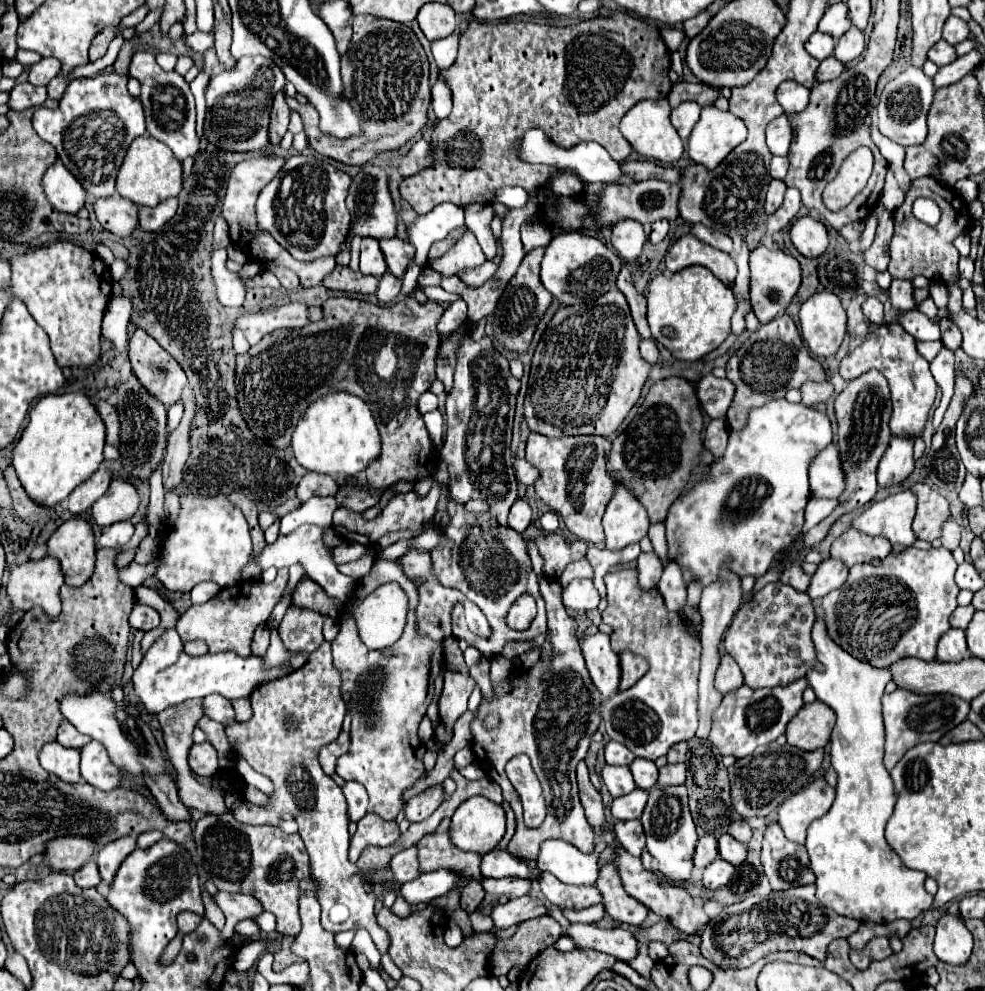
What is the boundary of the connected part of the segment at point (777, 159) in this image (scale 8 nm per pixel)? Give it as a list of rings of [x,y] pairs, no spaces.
[[[773,156],[771,160],[771,178],[783,180],[787,174],[787,158],[785,156]]]

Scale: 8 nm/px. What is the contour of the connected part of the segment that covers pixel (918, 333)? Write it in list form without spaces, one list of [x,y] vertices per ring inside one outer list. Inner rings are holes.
[[[919,310],[899,312],[895,322],[903,326],[905,332],[909,332],[915,340],[939,340],[939,324]]]

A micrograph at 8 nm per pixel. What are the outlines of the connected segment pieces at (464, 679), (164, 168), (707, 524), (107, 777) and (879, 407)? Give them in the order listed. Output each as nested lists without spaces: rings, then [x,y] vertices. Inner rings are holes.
[[[443,670],[443,690],[437,700],[439,720],[447,728],[447,738],[453,734],[453,724],[467,710],[467,700],[475,688],[475,680],[463,674]]]
[[[141,136],[131,142],[123,166],[117,174],[117,192],[123,198],[133,200],[139,208],[157,206],[159,202],[177,196],[181,192],[181,186],[183,186],[181,162],[173,156],[173,152],[165,144],[153,140],[151,136]]]
[[[783,398],[783,400],[771,400],[763,408],[751,408],[747,424],[741,430],[729,432],[729,442],[723,456],[717,458],[709,466],[707,474],[691,490],[681,494],[669,508],[665,520],[667,546],[669,546],[667,556],[681,568],[685,586],[689,586],[689,582],[693,580],[697,580],[701,586],[717,582],[723,566],[727,566],[739,578],[763,576],[767,568],[771,568],[771,560],[775,560],[777,554],[783,552],[787,546],[791,546],[801,534],[805,522],[803,510],[811,496],[807,480],[807,464],[811,462],[811,456],[815,456],[819,448],[831,444],[831,440],[833,432],[829,418],[823,412],[817,412],[809,406],[791,404]],[[745,480],[751,480],[751,492],[757,492],[757,498],[761,498],[761,502],[757,504],[759,508],[753,510],[749,516],[737,518],[733,512],[731,514],[727,512],[725,504],[729,492]]]
[[[97,740],[81,748],[81,776],[99,790],[113,790],[121,784],[121,770],[111,762],[107,750]]]
[[[869,370],[861,374],[859,378],[851,380],[849,386],[845,386],[845,390],[835,398],[835,416],[837,416],[837,448],[839,448],[841,468],[845,474],[845,490],[837,498],[839,500],[837,510],[829,518],[825,518],[821,524],[817,524],[815,528],[801,534],[803,550],[815,548],[827,536],[831,524],[835,524],[837,518],[841,518],[849,510],[857,510],[859,506],[873,500],[875,496],[875,490],[877,490],[875,472],[891,440],[891,432],[887,428],[887,420],[891,416],[891,396],[889,396],[887,380],[883,380],[883,374]]]

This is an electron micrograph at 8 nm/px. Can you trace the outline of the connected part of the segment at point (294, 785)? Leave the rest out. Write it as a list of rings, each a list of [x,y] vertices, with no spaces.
[[[323,642],[315,652],[311,652],[311,658],[303,668],[287,674],[283,680],[275,680],[275,684],[261,684],[259,688],[255,688],[249,700],[253,706],[253,718],[243,724],[225,726],[225,734],[233,744],[233,748],[239,752],[239,756],[247,760],[253,770],[271,778],[271,782],[275,784],[275,794],[271,796],[271,804],[265,808],[253,806],[251,802],[241,802],[237,808],[231,810],[235,820],[251,826],[267,822],[273,824],[273,820],[279,820],[279,812],[291,812],[299,824],[299,836],[303,838],[309,854],[311,874],[319,884],[323,928],[339,932],[339,930],[359,930],[361,926],[371,934],[379,952],[387,953],[391,940],[389,934],[375,920],[375,908],[373,908],[375,894],[365,892],[361,874],[385,868],[397,852],[411,848],[425,834],[431,834],[443,818],[451,818],[457,806],[467,798],[481,794],[501,804],[503,796],[499,784],[495,784],[489,778],[465,780],[457,770],[453,770],[451,778],[457,782],[457,790],[453,792],[453,796],[449,796],[429,818],[411,824],[409,830],[401,834],[395,844],[385,848],[367,846],[367,850],[361,852],[359,862],[353,864],[347,858],[349,850],[349,830],[347,830],[349,820],[345,812],[347,802],[343,800],[341,788],[321,770],[317,760],[319,750],[339,736],[345,716],[345,706],[341,700],[341,676],[331,662],[329,642]]]

